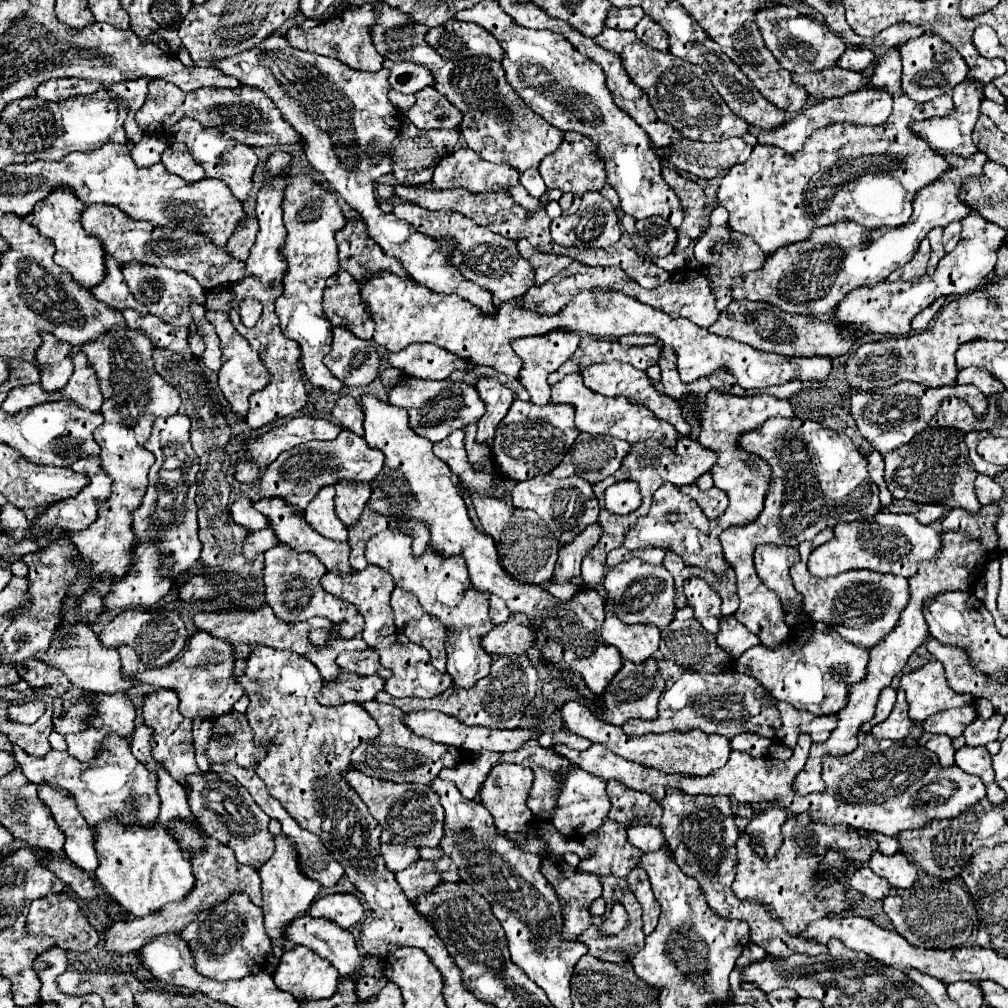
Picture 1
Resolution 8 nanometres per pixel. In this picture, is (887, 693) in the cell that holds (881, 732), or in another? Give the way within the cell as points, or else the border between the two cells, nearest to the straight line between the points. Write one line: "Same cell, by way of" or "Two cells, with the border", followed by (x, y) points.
Two cells, with the border (878, 723), (887, 720), (888, 716), (890, 716), (890, 714), (892, 713), (892, 710), (894, 710), (894, 704), (896, 703), (897, 698), (897, 690)

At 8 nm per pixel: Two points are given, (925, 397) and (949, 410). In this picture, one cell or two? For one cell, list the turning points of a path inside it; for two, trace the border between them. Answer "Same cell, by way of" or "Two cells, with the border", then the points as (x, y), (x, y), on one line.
Two cells, with the border (929, 426), (928, 422), (930, 422), (932, 416), (936, 415), (940, 402), (948, 398), (956, 397), (965, 400), (979, 417), (985, 416), (988, 400)

